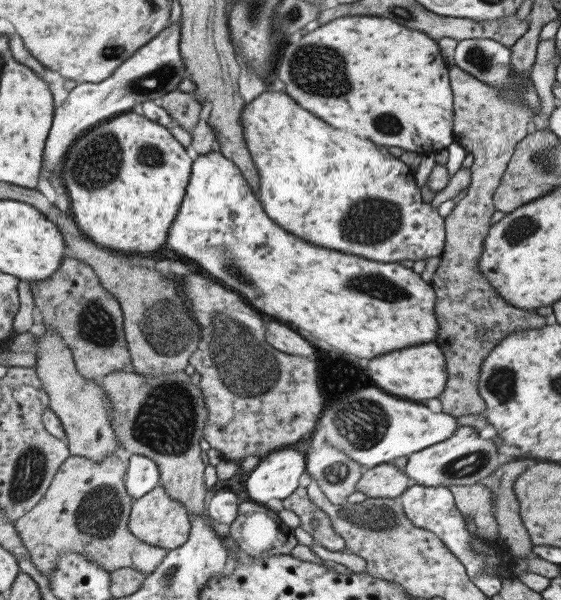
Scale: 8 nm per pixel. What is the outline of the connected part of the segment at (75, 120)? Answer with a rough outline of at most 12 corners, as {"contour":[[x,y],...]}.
{"contour":[[182,20],[54,111],[42,175],[80,133],[155,101],[188,77]]}

